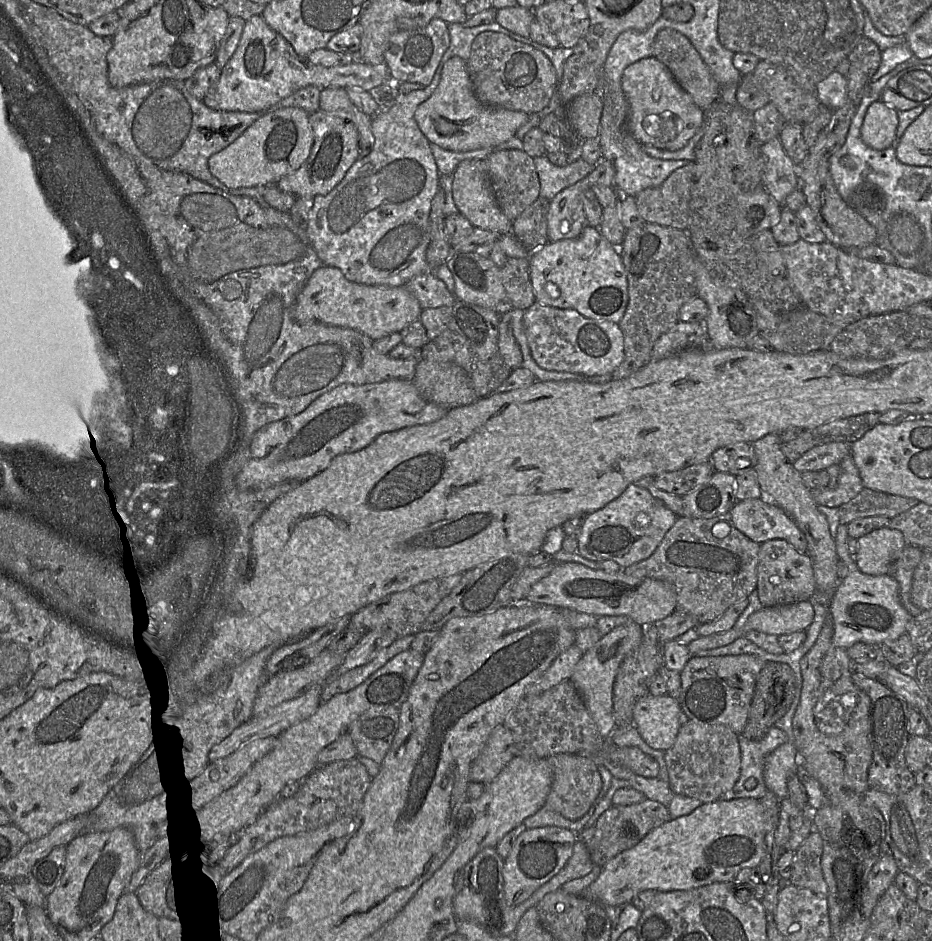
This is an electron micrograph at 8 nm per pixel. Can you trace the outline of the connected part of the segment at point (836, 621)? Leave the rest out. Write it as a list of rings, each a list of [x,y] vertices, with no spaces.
[[[840,523],[833,539],[837,556],[846,564],[848,574],[840,580],[829,605],[829,617],[834,627],[832,642],[837,647],[847,649],[857,642],[881,644],[897,639],[907,633],[908,624],[913,618],[901,603],[899,584],[890,574],[871,576],[862,573],[848,552],[848,538],[847,524]]]

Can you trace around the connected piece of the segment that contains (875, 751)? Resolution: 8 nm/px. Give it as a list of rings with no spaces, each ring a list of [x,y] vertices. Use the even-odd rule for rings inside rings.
[[[852,672],[851,680],[870,698],[868,737],[872,761],[867,774],[869,787],[890,795],[904,794],[916,785],[915,775],[909,770],[905,760],[905,751],[910,737],[908,733],[910,707],[901,696],[880,680],[868,678],[856,672]]]

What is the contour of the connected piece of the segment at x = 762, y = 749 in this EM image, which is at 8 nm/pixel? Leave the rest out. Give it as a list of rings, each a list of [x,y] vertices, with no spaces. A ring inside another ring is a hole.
[[[772,726],[760,740],[750,740],[742,734],[738,735],[741,753],[741,771],[738,781],[733,788],[721,795],[721,800],[739,798],[760,799],[767,792],[763,770],[766,757],[778,746],[789,741],[788,735],[780,728]],[[748,778],[756,779],[756,786],[747,790],[744,786]]]

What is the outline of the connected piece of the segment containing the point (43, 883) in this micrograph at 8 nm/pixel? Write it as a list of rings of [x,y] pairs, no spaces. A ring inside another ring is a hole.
[[[57,846],[32,869],[32,874],[41,890],[48,897],[59,884],[66,865],[67,846]]]

